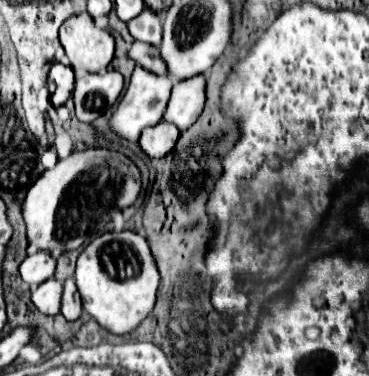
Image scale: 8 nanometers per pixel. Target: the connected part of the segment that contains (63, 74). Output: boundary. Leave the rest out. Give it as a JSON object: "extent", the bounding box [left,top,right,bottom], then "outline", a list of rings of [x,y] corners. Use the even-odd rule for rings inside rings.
{"extent":[48,65,74,107],"outline":[[[54,65],[52,71],[50,71],[50,77],[48,77],[48,87],[50,87],[50,99],[52,99],[52,105],[54,107],[60,107],[64,105],[70,97],[72,97],[72,91],[74,91],[74,71],[72,67],[66,67],[66,65]]]}

